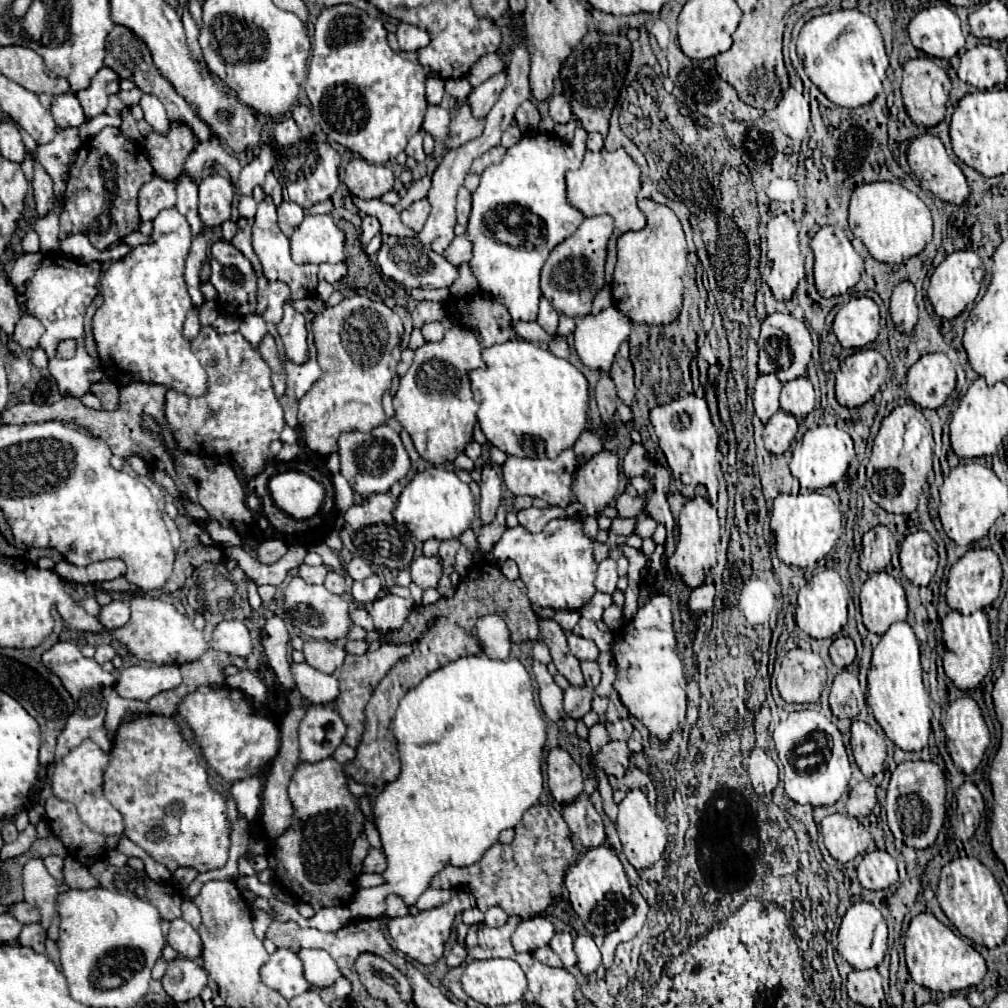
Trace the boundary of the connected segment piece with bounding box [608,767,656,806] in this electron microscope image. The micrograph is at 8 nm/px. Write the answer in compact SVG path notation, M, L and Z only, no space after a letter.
M630 767L622 779L616 779L613 776L608 776L608 778L614 790L618 789L627 793L633 788L640 788L648 796L650 804L654 806L656 804L656 790L654 790L654 784L648 776L647 773L642 772L637 767Z

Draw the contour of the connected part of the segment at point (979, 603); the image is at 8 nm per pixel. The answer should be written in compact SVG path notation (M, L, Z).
M968 550L956 564L950 566L948 574L948 588L946 588L946 602L952 610L958 610L962 614L970 614L974 610L990 606L1000 592L1002 582L1002 564L994 550Z

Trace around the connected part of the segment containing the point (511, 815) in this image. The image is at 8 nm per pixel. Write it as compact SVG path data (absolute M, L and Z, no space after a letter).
M478 654L438 668L400 700L392 730L398 740L398 752L404 752L404 768L374 800L374 824L380 832L388 866L382 872L384 882L380 886L360 888L354 894L348 906L354 918L384 916L388 894L396 894L406 906L412 906L444 866L464 868L480 862L484 852L498 842L500 832L514 828L542 794L540 758L546 742L546 724L534 704L530 676L516 658L490 660L486 654Z

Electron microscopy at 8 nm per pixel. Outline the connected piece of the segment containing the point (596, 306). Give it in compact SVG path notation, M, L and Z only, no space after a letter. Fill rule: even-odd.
M602 288L596 296L594 296L594 302L592 302L592 312L590 314L600 314L604 308L612 306L612 296L610 296L610 288Z

